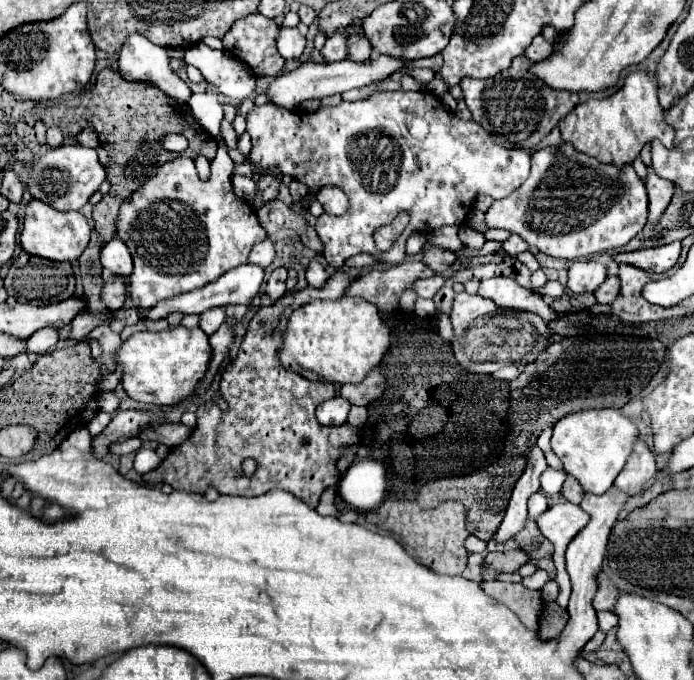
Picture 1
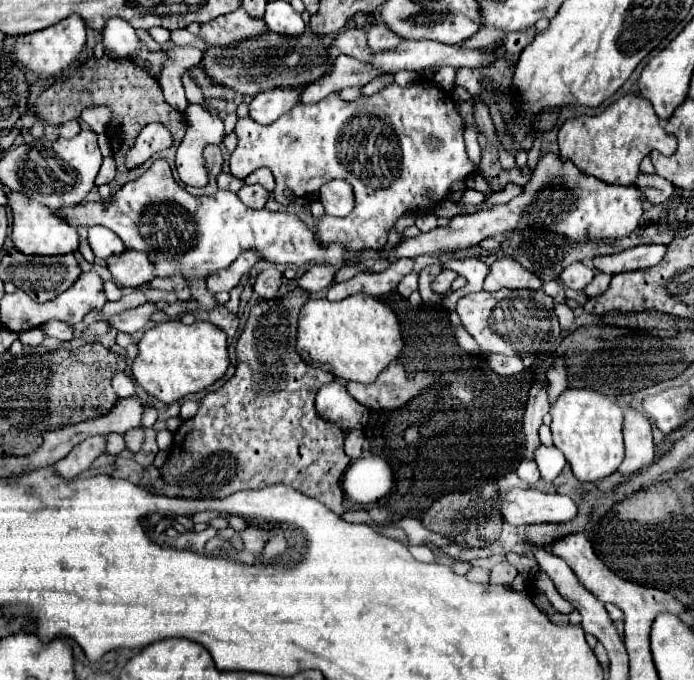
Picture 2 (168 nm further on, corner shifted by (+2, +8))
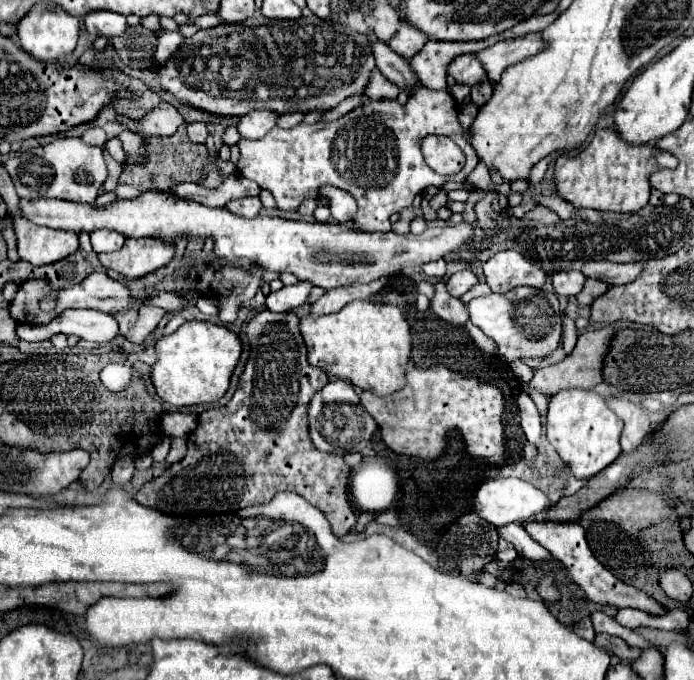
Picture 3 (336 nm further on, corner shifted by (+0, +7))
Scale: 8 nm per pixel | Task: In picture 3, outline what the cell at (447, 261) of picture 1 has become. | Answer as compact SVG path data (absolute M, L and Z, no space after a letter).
M442 281L436 283L434 289L436 289L436 295L434 295L432 305L430 305L430 307L434 309L434 313L436 313L440 319L448 321L448 323L464 325L464 323L470 319L468 307L466 307L460 299L452 297L452 295L446 291L446 285L444 285Z

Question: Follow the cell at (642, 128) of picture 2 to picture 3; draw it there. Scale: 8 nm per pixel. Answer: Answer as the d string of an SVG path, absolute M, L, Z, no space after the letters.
M602 129L592 143L574 159L560 155L554 165L554 183L560 199L576 209L598 209L616 213L636 213L650 197L648 177L660 169L674 169L678 159L654 145L630 145L614 129Z

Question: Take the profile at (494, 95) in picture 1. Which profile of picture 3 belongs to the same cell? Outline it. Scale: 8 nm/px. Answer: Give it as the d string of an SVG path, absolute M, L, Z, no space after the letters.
M468 53L468 55L458 55L450 61L448 75L452 75L458 83L472 87L486 77L486 71L484 71L482 63L478 63L478 57Z

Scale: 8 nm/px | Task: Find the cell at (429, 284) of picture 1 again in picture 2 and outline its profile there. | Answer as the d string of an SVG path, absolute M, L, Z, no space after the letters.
M444 268L444 270L436 276L436 280L432 282L430 288L432 288L434 292L448 292L448 290L450 290L450 284L452 284L452 280L454 280L456 276L458 276L458 274L456 274L454 270L446 270L446 268Z

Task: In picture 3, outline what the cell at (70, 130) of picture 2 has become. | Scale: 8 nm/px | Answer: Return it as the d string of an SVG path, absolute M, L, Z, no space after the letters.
M92 125L92 127L82 135L82 141L84 141L84 143L88 143L88 145L98 145L98 147L102 147L108 139L106 139L104 129L100 129L100 127Z

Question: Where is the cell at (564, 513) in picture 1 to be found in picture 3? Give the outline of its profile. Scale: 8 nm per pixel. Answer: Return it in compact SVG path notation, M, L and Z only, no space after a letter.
M486 479L478 491L474 493L474 511L486 519L488 523L500 527L506 523L522 523L534 515L538 515L540 511L544 511L548 507L548 499L542 491L538 491L534 485L522 481L522 479Z

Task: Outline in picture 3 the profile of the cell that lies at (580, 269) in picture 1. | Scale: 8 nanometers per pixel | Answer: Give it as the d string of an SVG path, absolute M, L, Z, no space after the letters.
M560 271L560 273L552 275L554 291L564 297L578 295L580 289L584 287L584 281L586 281L586 277L580 271Z

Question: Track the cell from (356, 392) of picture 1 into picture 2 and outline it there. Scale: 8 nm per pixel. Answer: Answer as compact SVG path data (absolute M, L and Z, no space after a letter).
M392 362L388 368L384 368L376 382L372 384L358 384L358 382L348 382L346 388L348 392L364 406L374 408L374 410L394 410L406 404L410 398L420 394L422 388L434 386L434 378L428 374L418 374L414 380L406 378L406 372L400 364Z

